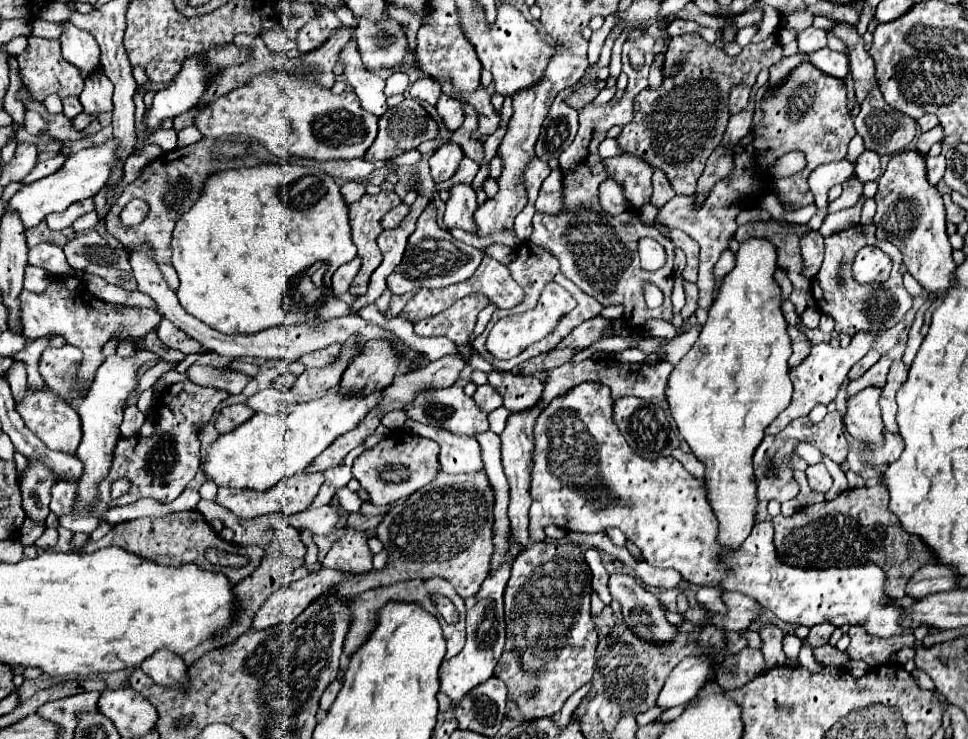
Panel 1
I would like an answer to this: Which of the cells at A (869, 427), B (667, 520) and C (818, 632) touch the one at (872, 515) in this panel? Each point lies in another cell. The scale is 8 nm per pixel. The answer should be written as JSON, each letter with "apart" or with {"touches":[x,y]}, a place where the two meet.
{"A":"apart","B":{"touches":[827,568]},"C":"apart"}

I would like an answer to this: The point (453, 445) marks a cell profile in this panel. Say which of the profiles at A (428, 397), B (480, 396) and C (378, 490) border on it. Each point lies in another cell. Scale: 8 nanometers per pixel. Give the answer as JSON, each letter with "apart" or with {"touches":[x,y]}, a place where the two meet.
{"A":{"touches":[440,428]},"B":"apart","C":{"touches":[430,439]}}

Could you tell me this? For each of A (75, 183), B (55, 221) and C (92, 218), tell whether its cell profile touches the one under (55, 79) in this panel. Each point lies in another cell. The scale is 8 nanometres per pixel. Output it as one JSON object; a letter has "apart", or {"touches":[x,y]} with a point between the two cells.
{"A":"apart","B":"apart","C":"apart"}

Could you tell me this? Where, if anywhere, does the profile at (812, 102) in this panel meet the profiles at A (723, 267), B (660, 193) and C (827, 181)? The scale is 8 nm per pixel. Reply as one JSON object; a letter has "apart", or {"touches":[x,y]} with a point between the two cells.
{"A":{"touches":[717,261]},"B":{"touches":[666,202]},"C":{"touches":[813,170]}}

